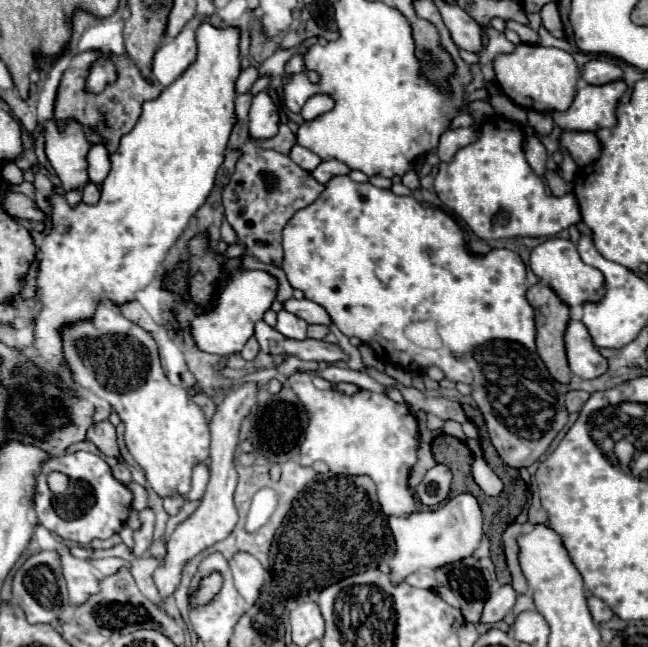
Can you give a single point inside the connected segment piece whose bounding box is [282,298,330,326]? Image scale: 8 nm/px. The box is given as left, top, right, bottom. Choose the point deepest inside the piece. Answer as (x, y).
(313, 313)

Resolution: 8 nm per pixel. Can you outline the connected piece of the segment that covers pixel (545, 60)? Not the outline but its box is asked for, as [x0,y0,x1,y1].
[494,44,580,112]

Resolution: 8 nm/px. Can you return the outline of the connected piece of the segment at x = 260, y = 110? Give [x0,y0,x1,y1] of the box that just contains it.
[250,92,280,140]

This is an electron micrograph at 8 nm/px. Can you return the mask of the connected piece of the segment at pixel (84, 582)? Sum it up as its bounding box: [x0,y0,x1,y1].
[58,546,100,606]

